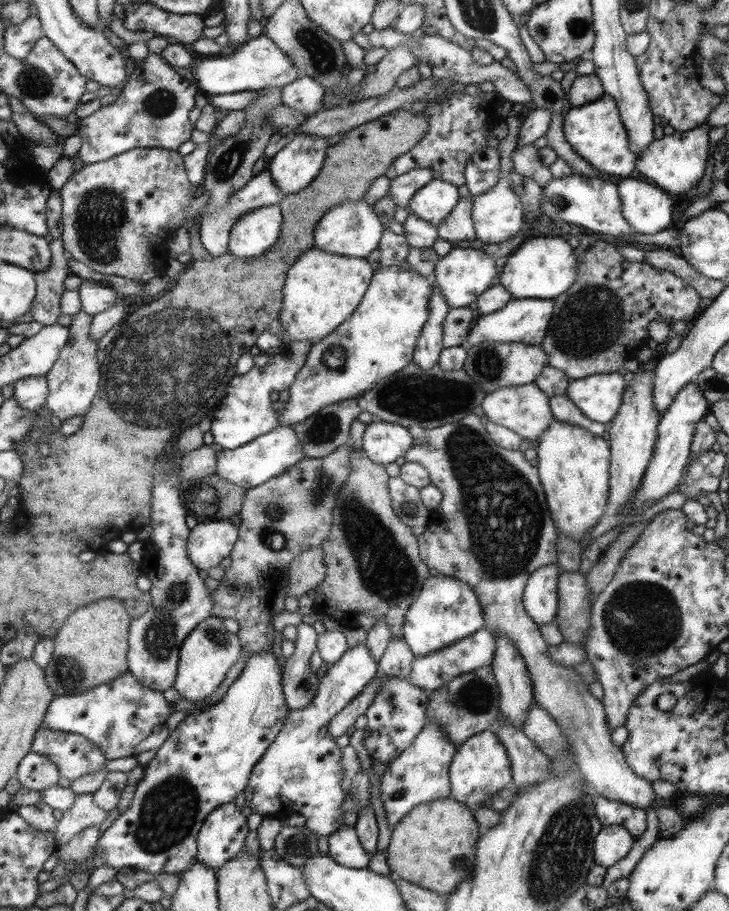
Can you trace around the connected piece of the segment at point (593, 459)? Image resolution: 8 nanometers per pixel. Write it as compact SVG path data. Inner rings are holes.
M552 420L552 425L544 431L537 449L538 470L559 535L582 540L598 524L600 516L606 514L608 488L611 488L608 486L610 448L606 448L606 439L596 438L576 425Z

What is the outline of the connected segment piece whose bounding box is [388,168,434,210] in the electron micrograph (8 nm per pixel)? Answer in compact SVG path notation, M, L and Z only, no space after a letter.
M416 168L390 180L390 192L388 192L388 195L392 196L396 206L408 210L416 192L425 188L433 178L434 172L431 171L431 168Z

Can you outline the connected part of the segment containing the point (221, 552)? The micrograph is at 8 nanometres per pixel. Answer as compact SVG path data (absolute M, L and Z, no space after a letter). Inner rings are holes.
M227 520L200 522L187 540L187 555L200 570L210 570L230 556L238 527Z

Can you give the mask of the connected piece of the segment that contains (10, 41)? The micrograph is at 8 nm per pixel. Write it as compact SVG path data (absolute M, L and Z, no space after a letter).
M31 16L20 26L9 27L5 33L5 48L12 57L20 60L28 59L36 44L43 41L46 36L43 31L43 20L36 16Z

